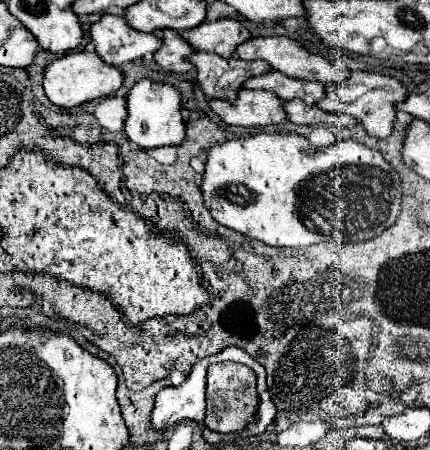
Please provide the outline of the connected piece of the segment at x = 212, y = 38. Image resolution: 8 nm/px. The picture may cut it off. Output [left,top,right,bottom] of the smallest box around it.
[180,18,250,58]

